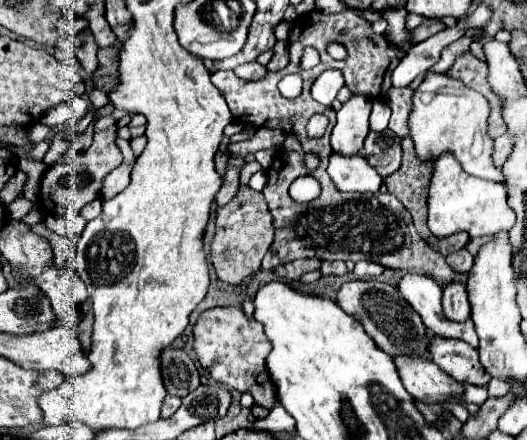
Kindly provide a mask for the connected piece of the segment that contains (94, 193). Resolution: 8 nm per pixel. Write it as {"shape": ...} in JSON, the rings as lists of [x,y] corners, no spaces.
{"shape":[[[102,117],[96,121],[94,131],[94,141],[86,153],[76,155],[76,159],[70,163],[58,163],[44,173],[40,183],[40,205],[48,213],[62,215],[64,209],[82,209],[86,203],[98,199],[102,179],[122,163],[122,153],[116,145],[116,121],[112,117]]]}

